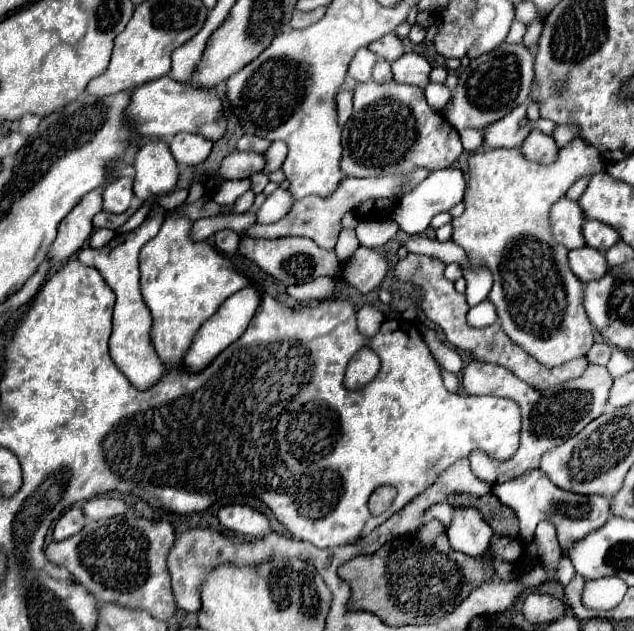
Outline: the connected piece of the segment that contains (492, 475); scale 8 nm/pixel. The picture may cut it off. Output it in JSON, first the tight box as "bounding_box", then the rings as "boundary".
{"bounding_box":[461,360,613,484],"boundary":[[[479,360],[469,362],[463,368],[463,382],[461,382],[465,394],[469,394],[469,396],[495,394],[495,396],[511,398],[519,404],[521,418],[523,418],[521,446],[515,452],[515,456],[511,460],[499,464],[499,462],[489,460],[483,452],[475,450],[469,454],[471,472],[483,482],[501,484],[501,482],[507,482],[511,478],[521,476],[527,470],[539,468],[539,460],[545,452],[563,444],[565,440],[569,440],[571,436],[581,432],[591,420],[595,420],[599,414],[603,414],[611,382],[613,382],[613,378],[609,376],[605,366],[589,366],[581,378],[571,380],[571,382],[563,382],[555,388],[549,388],[547,392],[539,392],[533,386],[529,386],[527,382],[519,380],[511,370],[507,370],[503,366],[487,364],[487,362],[479,362]]]}

